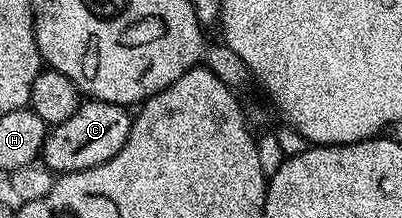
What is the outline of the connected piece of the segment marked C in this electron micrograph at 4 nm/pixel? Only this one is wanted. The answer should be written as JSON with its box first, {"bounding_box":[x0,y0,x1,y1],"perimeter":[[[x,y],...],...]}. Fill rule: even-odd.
{"bounding_box":[43,99,133,173],"perimeter":[[[101,99],[81,102],[70,121],[55,124],[45,134],[43,166],[53,173],[67,173],[90,169],[94,165],[102,165],[102,161],[110,161],[110,157],[114,157],[114,153],[126,145],[126,137],[132,128],[133,116],[124,111],[127,110],[121,104],[107,103]]]}

